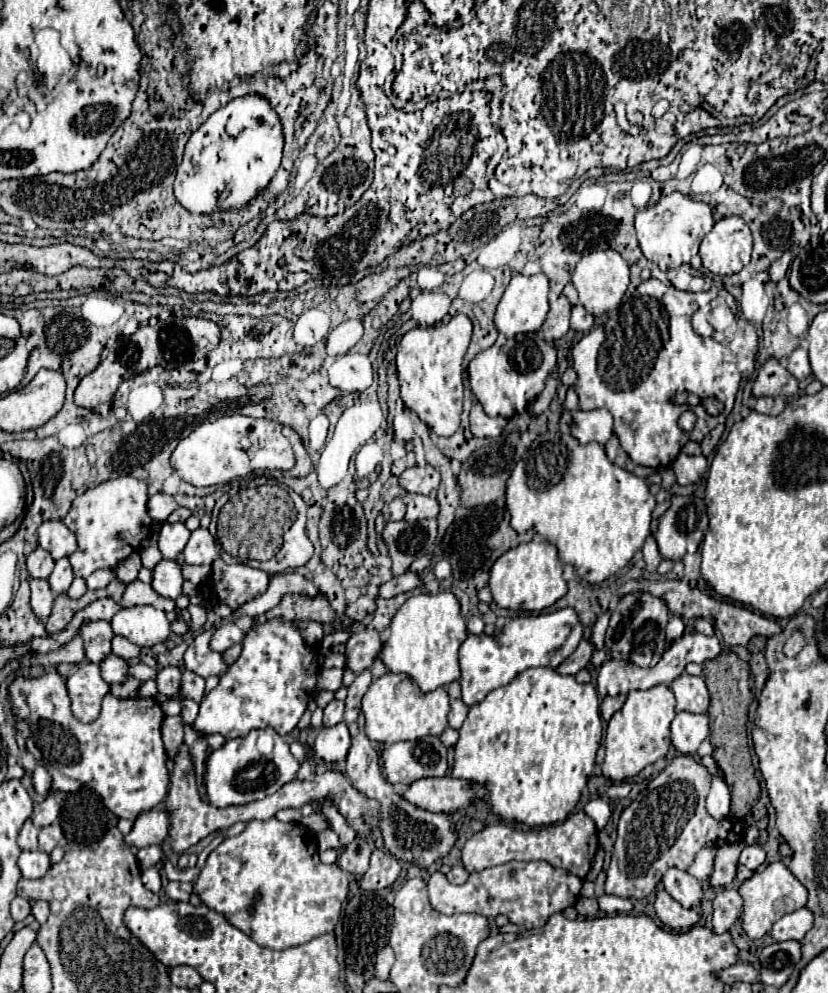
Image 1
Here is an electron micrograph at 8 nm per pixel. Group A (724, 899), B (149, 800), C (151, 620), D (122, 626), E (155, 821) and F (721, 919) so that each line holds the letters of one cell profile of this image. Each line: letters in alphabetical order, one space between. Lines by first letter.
A F
B
C D
E

